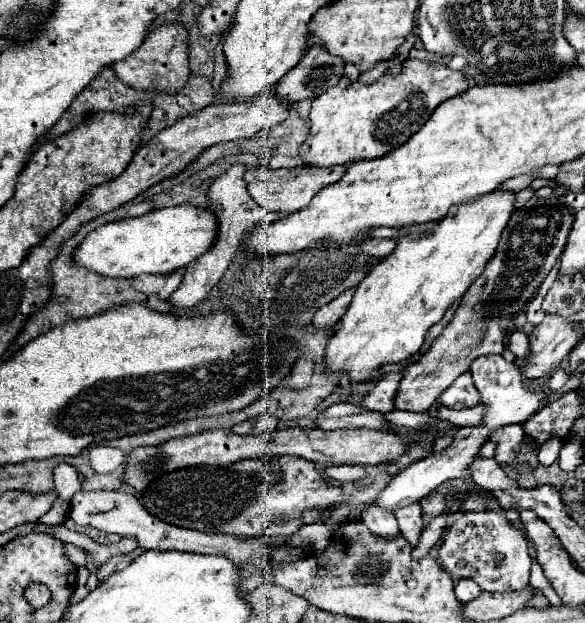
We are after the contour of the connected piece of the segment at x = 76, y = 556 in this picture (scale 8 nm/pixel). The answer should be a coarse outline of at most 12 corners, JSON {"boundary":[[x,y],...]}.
{"boundary":[[64,544],[69,560],[76,566],[85,566],[87,553],[73,544]]}

